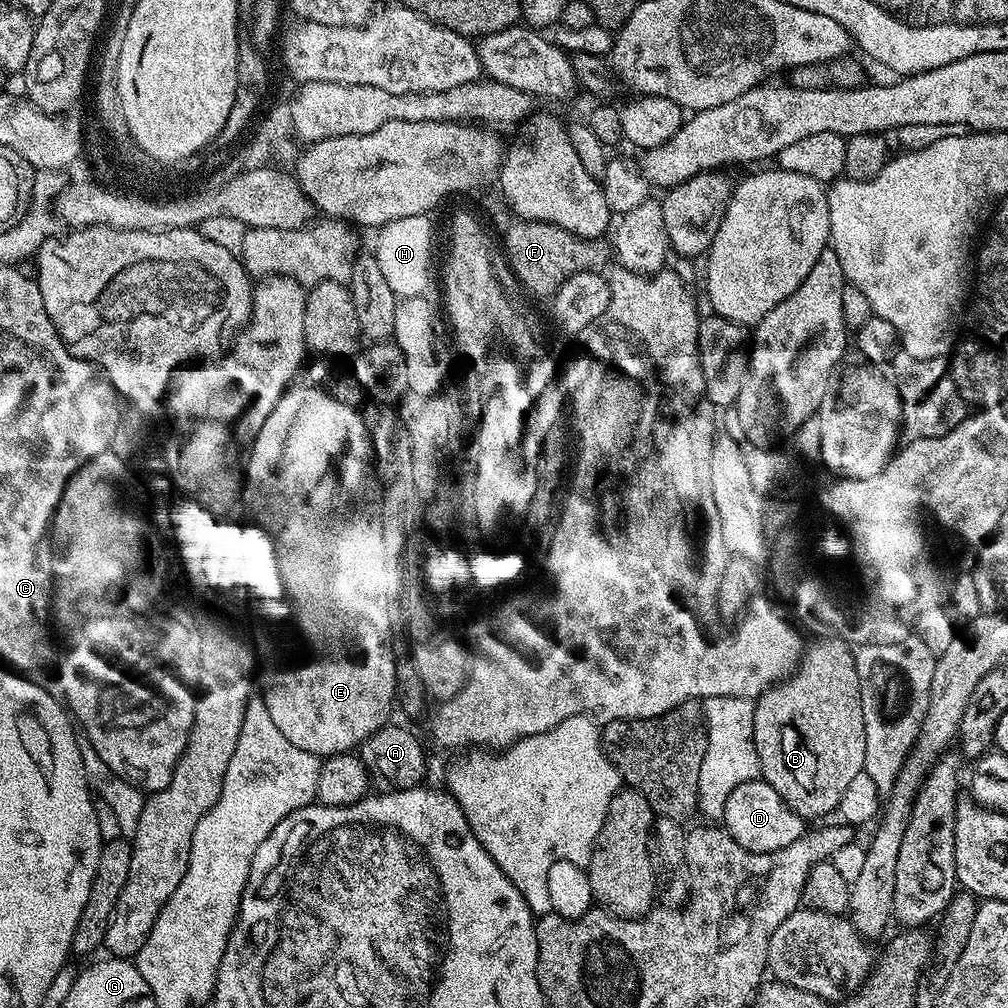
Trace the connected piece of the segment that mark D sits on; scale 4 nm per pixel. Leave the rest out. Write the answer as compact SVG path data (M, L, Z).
M757 778L750 782L744 782L742 786L736 786L730 798L726 798L726 810L722 817L724 831L742 846L751 852L773 852L790 846L790 842L798 842L806 830L806 821L803 816L790 810L786 802L763 780Z

